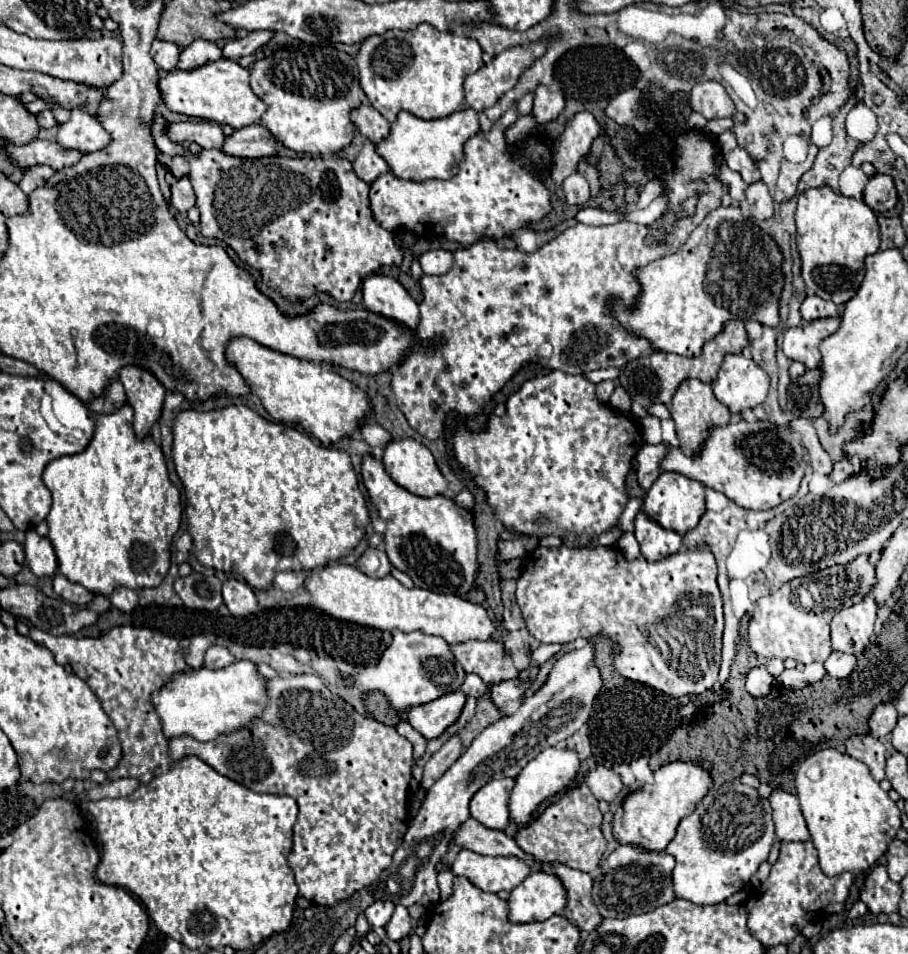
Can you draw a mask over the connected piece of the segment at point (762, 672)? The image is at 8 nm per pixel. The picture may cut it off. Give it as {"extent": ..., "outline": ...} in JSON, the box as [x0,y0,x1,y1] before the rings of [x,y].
{"extent":[747,667,777,697],"outline":[[[755,667],[749,671],[747,675],[747,691],[753,695],[753,697],[763,697],[771,691],[771,687],[775,687],[777,681],[775,677],[765,669],[765,667]]]}

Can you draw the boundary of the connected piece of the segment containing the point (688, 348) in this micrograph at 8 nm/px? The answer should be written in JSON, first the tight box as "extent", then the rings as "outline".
{"extent":[607,205,785,357],"outline":[[[721,205],[711,211],[705,221],[689,235],[679,251],[635,269],[635,277],[641,285],[637,301],[627,307],[621,299],[609,299],[607,309],[631,335],[647,339],[653,351],[697,357],[703,345],[711,341],[717,333],[721,333],[723,325],[731,319],[759,321],[767,327],[779,325],[779,297],[785,283],[783,253],[769,235],[749,229],[749,221],[741,215],[737,205]]]}

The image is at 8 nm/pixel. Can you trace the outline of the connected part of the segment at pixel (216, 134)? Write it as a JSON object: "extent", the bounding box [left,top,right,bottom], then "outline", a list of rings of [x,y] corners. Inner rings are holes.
{"extent":[169,121,227,149],"outline":[[[185,121],[185,123],[171,123],[171,131],[169,131],[171,139],[175,139],[177,143],[183,141],[191,141],[201,145],[203,149],[211,149],[217,147],[221,149],[227,135],[223,133],[219,123],[211,123],[211,121]]]}

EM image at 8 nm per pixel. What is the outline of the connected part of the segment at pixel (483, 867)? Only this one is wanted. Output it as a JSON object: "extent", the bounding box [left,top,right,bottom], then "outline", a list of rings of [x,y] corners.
{"extent":[451,849,531,893],"outline":[[[467,849],[459,851],[451,869],[487,893],[511,891],[531,873],[529,865],[519,857],[485,857]]]}

